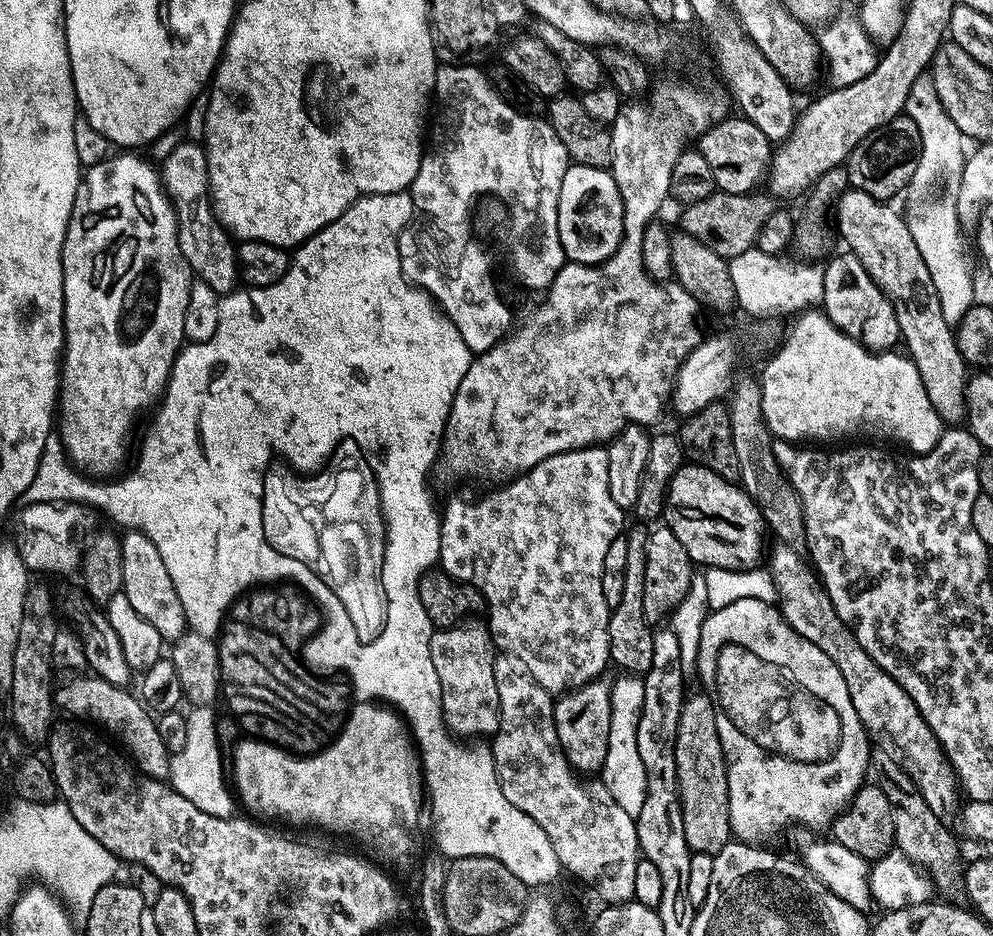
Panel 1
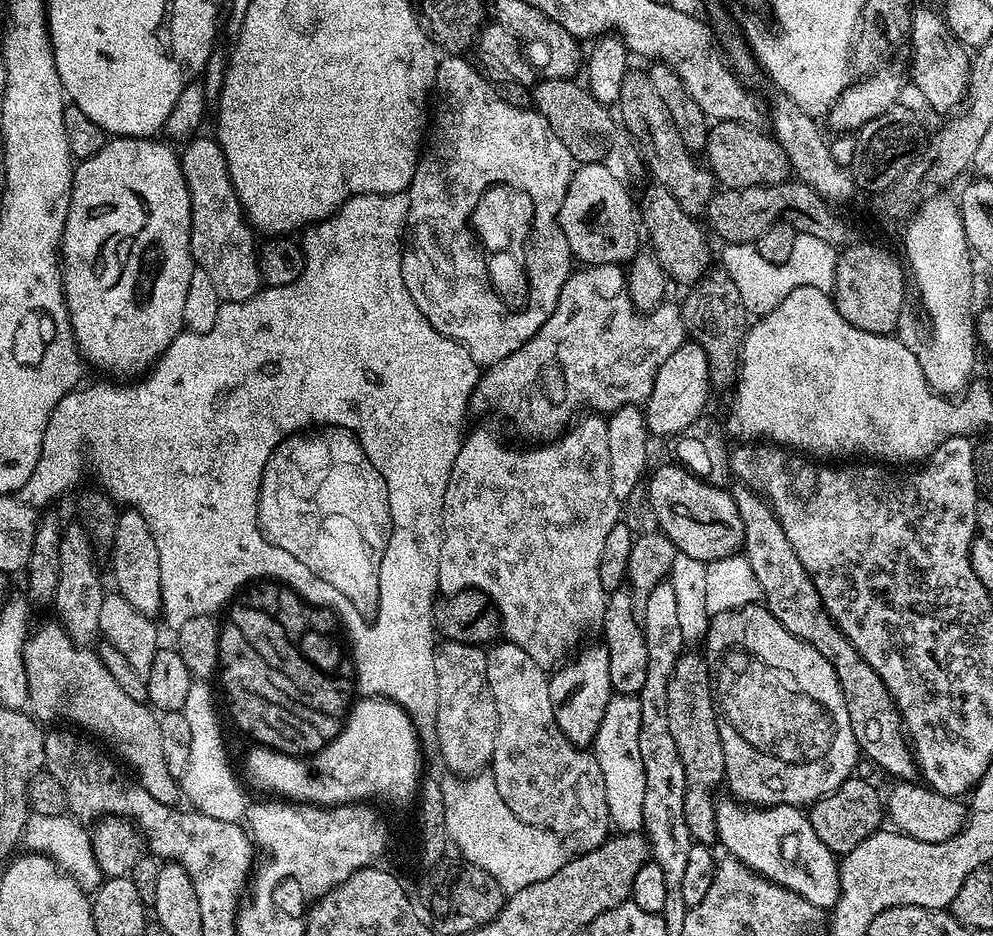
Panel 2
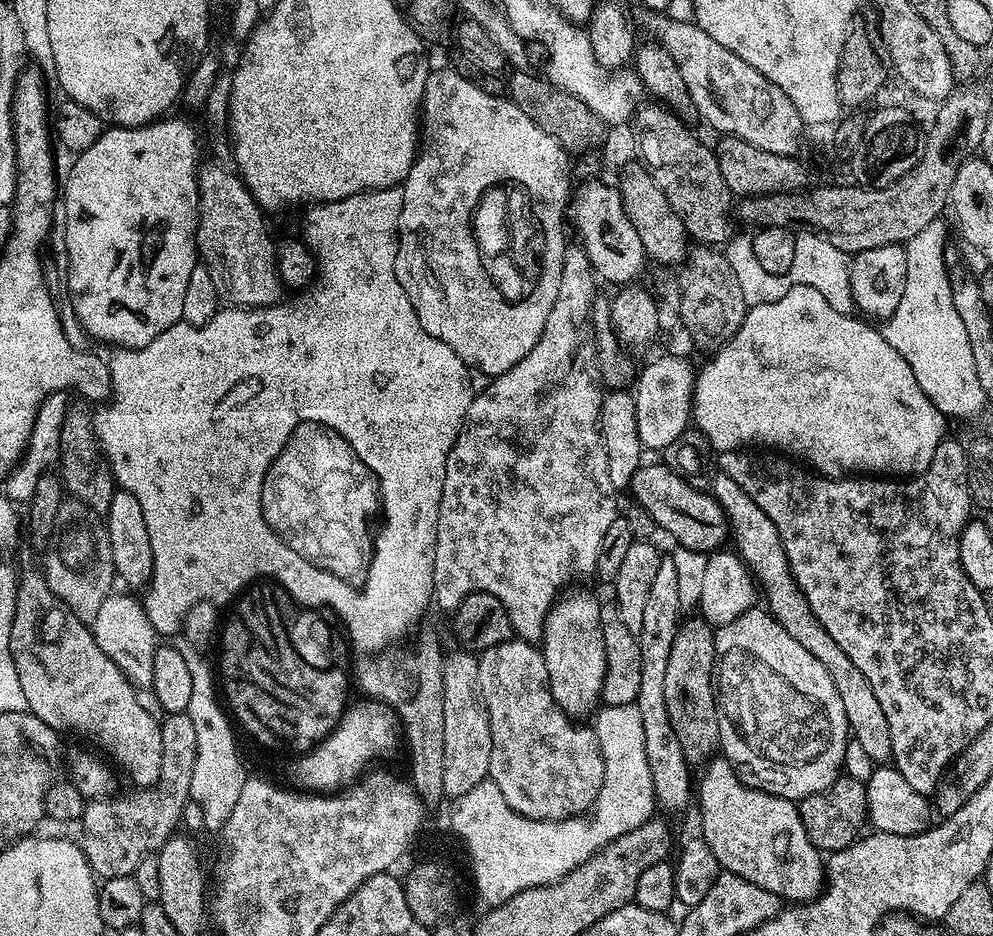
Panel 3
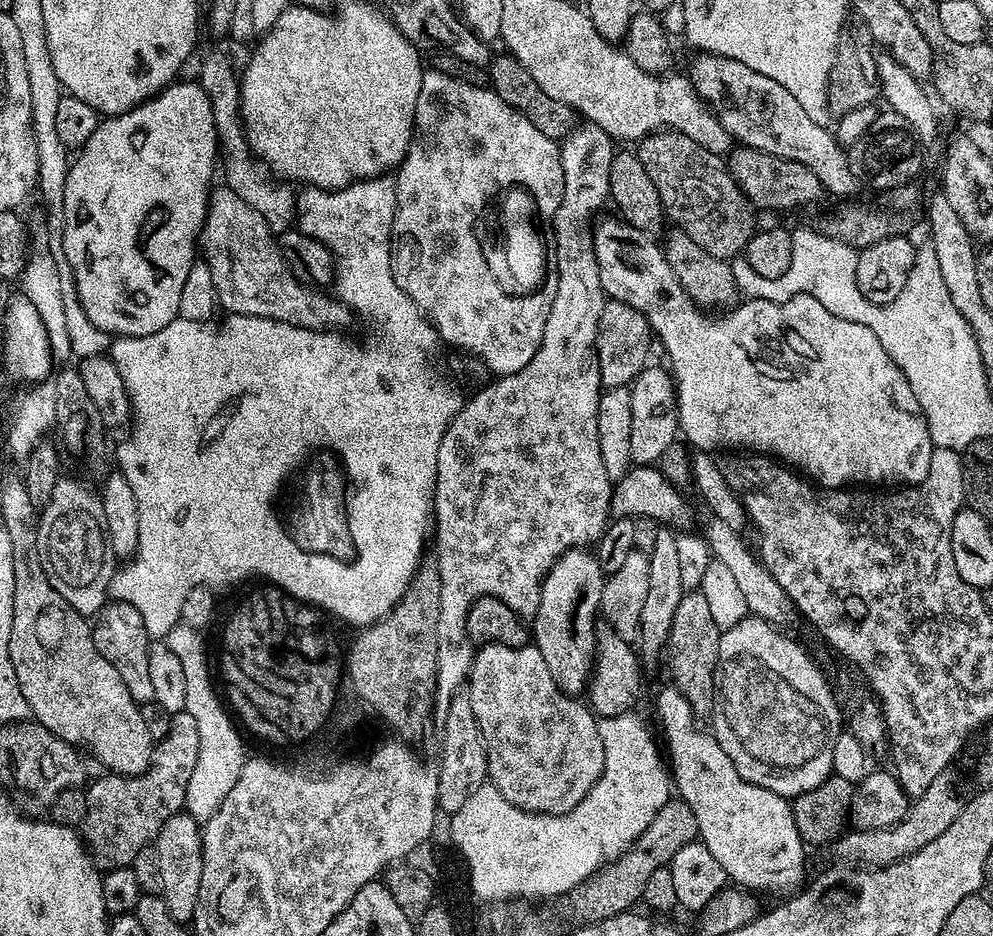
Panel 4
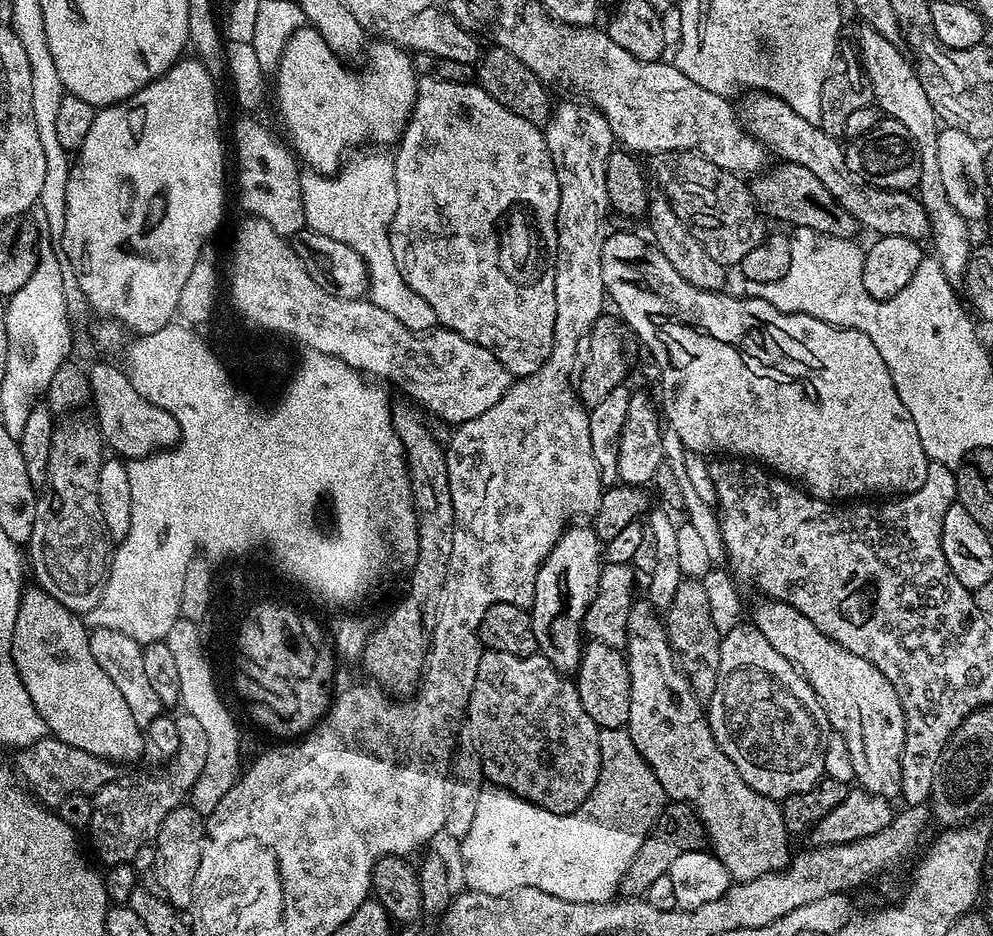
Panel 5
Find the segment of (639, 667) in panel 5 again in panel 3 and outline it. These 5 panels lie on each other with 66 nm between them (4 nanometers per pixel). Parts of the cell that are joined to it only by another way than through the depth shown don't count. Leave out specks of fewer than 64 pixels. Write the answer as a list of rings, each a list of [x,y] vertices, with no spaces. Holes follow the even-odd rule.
[[[723,758],[709,760],[701,772],[698,800],[700,796],[702,838],[714,850],[721,869],[770,890],[784,902],[815,900],[826,880],[826,864],[806,838],[797,801],[746,787],[736,777],[732,763]]]

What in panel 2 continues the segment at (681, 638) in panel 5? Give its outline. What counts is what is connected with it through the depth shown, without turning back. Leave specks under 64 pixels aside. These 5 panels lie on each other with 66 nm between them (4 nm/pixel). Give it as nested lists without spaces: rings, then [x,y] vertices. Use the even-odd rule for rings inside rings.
[[[688,650],[678,658],[672,680],[668,683],[666,714],[670,714],[670,734],[674,738],[674,746],[678,746],[678,758],[682,758],[682,770],[686,770],[686,802],[684,803],[686,826],[695,843],[712,846],[717,843],[716,787],[719,784],[721,787],[726,780],[724,751],[708,661],[699,651],[697,652]]]

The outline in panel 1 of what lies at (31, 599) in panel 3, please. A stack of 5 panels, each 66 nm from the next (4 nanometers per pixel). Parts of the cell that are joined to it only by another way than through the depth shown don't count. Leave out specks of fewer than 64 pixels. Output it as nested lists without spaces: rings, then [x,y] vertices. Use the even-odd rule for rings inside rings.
[[[76,674],[66,681],[53,693],[55,705],[68,713],[90,720],[104,726],[108,731],[116,734],[129,748],[129,757],[135,767],[152,780],[161,782],[171,777],[171,757],[160,738],[156,720],[149,709],[125,687],[110,684],[110,682],[93,674]]]

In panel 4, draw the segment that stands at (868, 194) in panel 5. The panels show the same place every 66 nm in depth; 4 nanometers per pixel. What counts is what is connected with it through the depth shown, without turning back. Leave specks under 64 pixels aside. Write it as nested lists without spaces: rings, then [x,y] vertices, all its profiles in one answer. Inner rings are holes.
[[[707,54],[695,58],[690,71],[692,88],[716,113],[718,122],[722,122],[737,145],[802,162],[806,170],[814,170],[829,197],[852,198],[856,191],[861,191],[860,181],[850,170],[847,151],[825,125],[814,122],[814,118],[802,110],[786,86],[778,86],[774,78],[766,78],[766,74],[758,74],[758,70],[750,70],[750,66],[732,58]]]

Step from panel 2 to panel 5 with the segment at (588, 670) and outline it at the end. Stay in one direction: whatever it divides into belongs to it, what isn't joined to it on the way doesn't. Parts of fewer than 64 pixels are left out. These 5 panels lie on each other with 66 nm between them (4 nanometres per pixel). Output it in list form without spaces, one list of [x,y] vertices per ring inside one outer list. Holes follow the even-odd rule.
[[[570,526],[558,538],[558,542],[550,550],[543,564],[540,565],[534,582],[534,602],[531,606],[532,621],[534,622],[534,638],[539,655],[545,656],[556,669],[565,674],[575,673],[580,667],[580,657],[584,654],[586,637],[584,635],[584,615],[594,602],[600,569],[602,567],[602,542],[596,536],[595,527]]]

